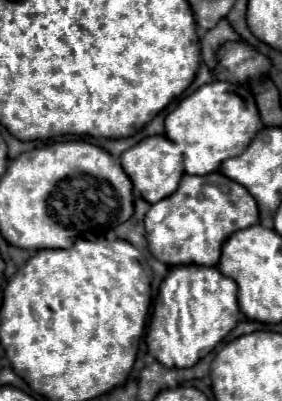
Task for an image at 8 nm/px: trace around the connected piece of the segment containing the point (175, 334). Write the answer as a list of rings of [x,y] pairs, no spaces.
[[[172,267],[160,285],[146,333],[148,353],[168,369],[186,369],[206,357],[238,323],[236,283],[216,267]]]

